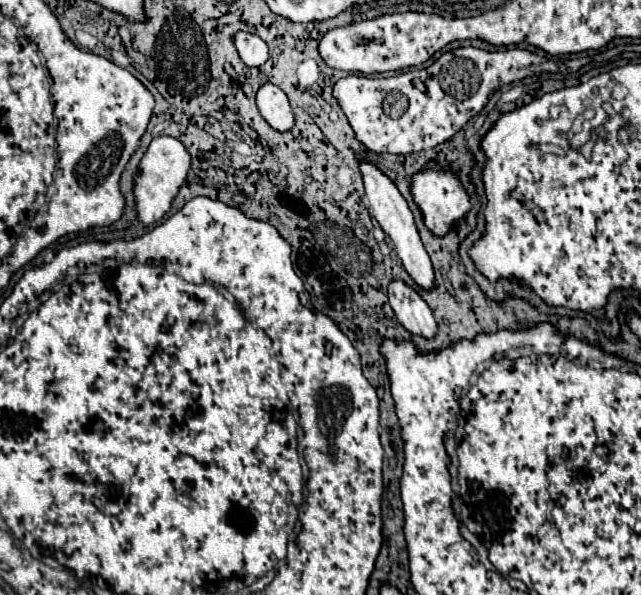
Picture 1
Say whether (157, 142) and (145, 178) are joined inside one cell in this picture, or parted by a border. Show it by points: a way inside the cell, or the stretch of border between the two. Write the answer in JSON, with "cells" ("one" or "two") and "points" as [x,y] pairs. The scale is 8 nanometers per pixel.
{"cells":"one","points":[[155,162]]}

